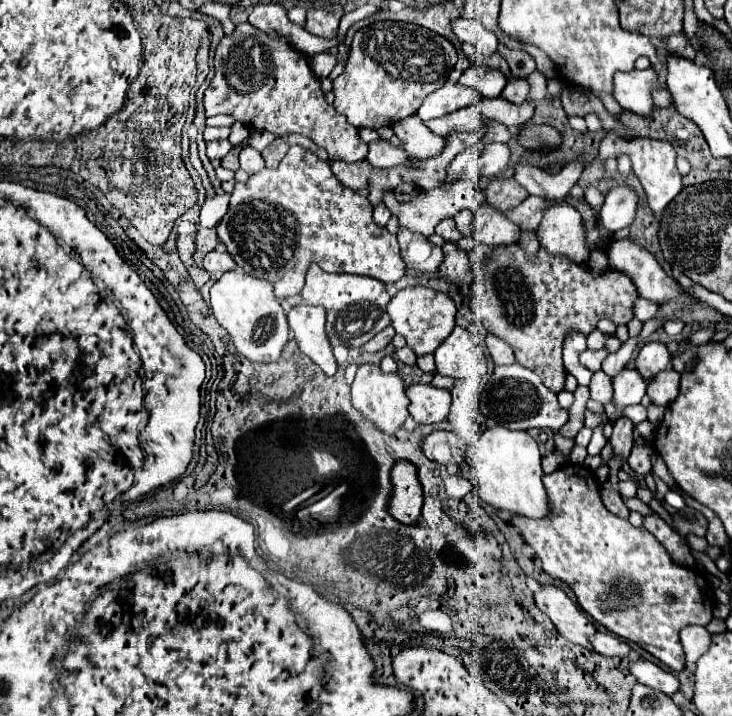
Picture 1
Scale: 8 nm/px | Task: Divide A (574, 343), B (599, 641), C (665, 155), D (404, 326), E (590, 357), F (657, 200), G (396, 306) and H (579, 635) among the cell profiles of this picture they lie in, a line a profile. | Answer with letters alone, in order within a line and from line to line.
A
B
C F
D G
E
H

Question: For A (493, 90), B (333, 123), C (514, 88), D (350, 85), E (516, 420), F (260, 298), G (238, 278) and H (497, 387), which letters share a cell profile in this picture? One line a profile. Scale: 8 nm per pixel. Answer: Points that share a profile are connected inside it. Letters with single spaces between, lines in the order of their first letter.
A
B
C
D
E H
F G

